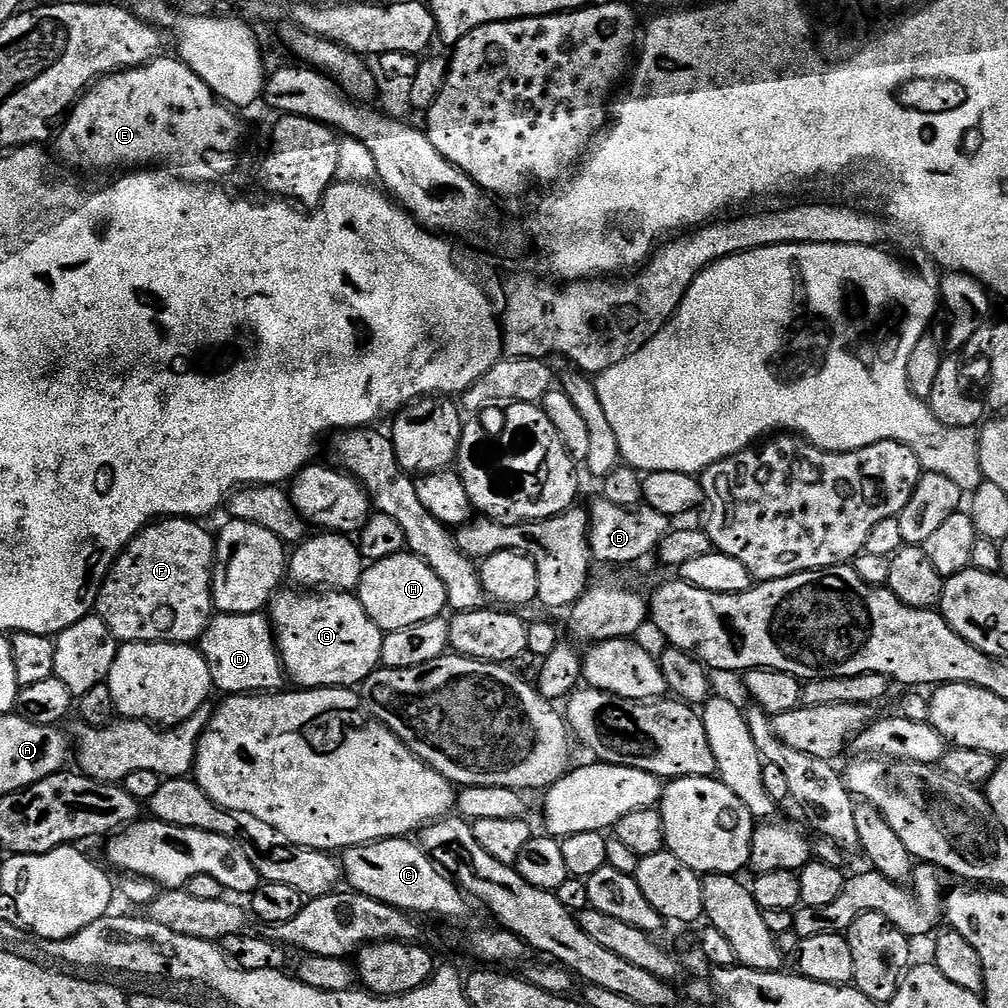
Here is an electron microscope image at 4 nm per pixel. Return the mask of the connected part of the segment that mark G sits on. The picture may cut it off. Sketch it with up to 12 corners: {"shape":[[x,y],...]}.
{"shape":[[281,591],[280,661],[301,689],[350,688],[385,638],[351,592]]}

